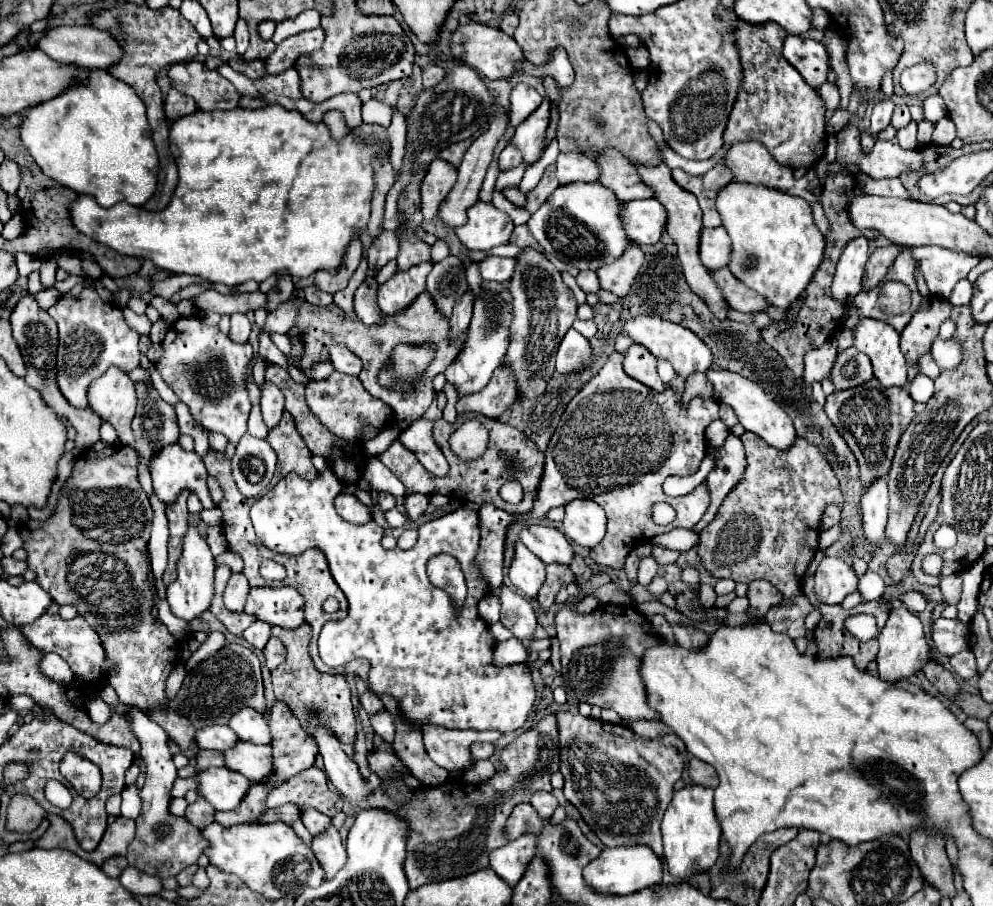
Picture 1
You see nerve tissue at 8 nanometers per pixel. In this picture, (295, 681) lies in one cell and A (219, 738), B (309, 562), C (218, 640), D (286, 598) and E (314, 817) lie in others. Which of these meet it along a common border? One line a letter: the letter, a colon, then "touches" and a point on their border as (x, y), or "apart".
A: apart
B: touches (312, 658)
C: apart
D: touches (287, 626)
E: apart

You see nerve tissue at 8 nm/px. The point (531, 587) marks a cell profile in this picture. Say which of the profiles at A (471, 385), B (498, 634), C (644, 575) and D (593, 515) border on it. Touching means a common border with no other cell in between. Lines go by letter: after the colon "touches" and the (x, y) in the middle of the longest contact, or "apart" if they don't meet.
A: apart
B: apart
C: apart
D: apart

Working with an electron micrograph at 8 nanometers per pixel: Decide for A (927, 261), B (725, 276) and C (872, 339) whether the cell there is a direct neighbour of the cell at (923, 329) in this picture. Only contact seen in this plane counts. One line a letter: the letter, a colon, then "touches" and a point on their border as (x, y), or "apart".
A: touches (938, 297)
B: apart
C: touches (900, 349)

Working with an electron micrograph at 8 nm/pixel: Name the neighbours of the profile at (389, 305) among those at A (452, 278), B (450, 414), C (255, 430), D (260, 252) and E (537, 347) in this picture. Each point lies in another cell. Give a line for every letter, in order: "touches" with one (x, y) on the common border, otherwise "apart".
A: touches (426, 277)
B: apart
C: apart
D: apart
E: apart

